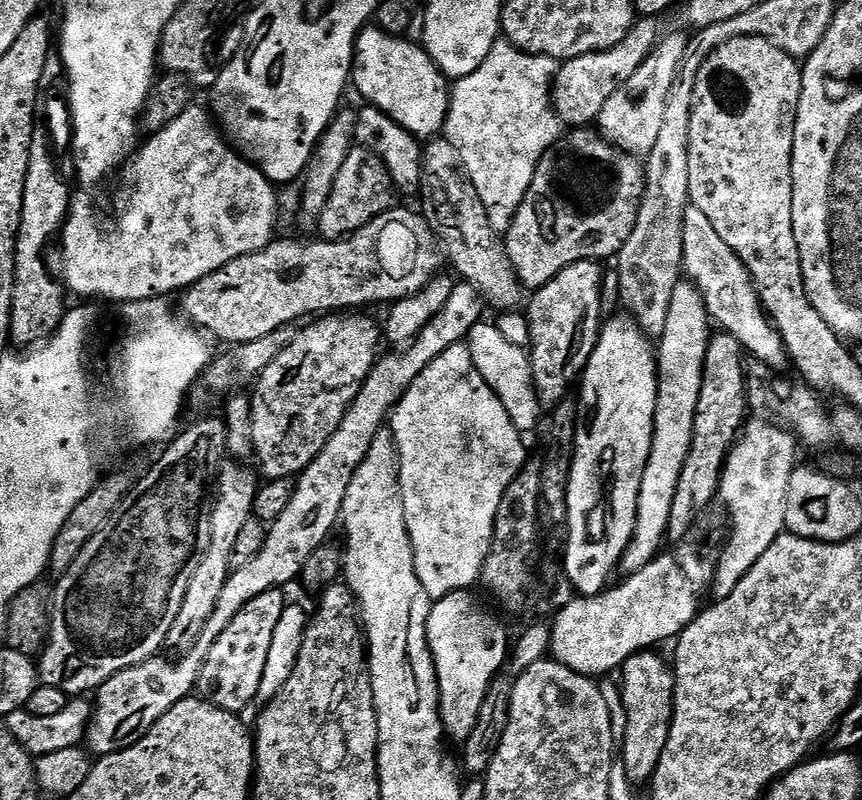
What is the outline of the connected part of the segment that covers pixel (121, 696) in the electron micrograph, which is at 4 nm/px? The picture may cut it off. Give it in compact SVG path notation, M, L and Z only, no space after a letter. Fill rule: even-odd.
M153 658L143 664L135 664L99 688L99 695L104 695L104 700L100 704L100 716L97 720L95 717L94 728L100 731L102 747L141 743L145 739L143 736L150 735L152 727L163 716L170 715L176 707L179 709L185 703L183 700L191 694L196 684L196 672L188 664L175 664L172 660L164 659Z

